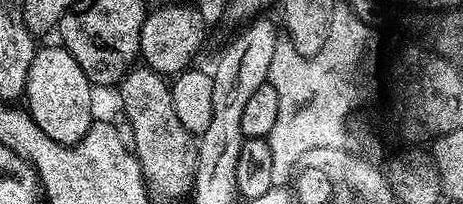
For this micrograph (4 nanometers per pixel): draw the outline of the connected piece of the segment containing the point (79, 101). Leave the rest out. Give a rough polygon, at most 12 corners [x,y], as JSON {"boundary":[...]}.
{"boundary":[[59,43],[37,48],[27,112],[59,145],[92,126],[92,82]]}

